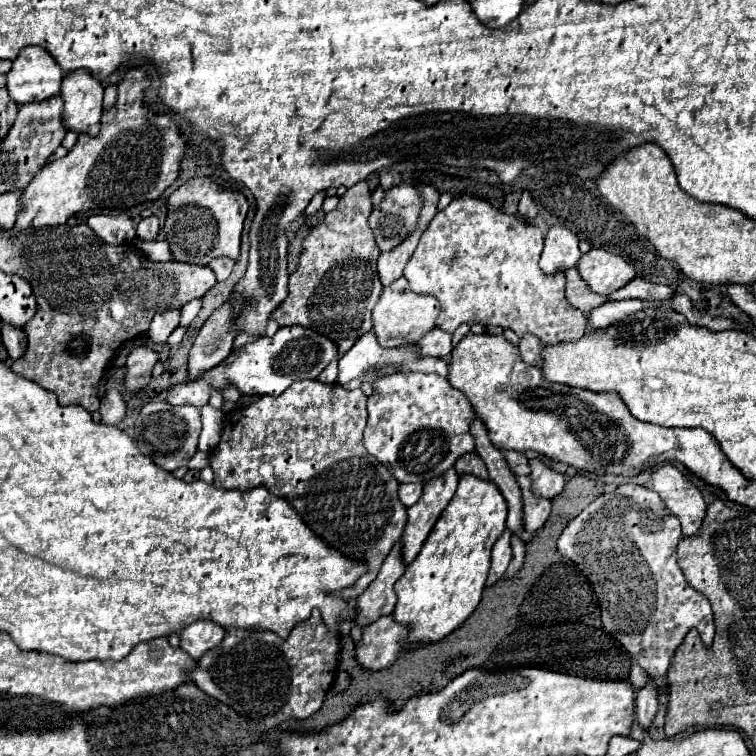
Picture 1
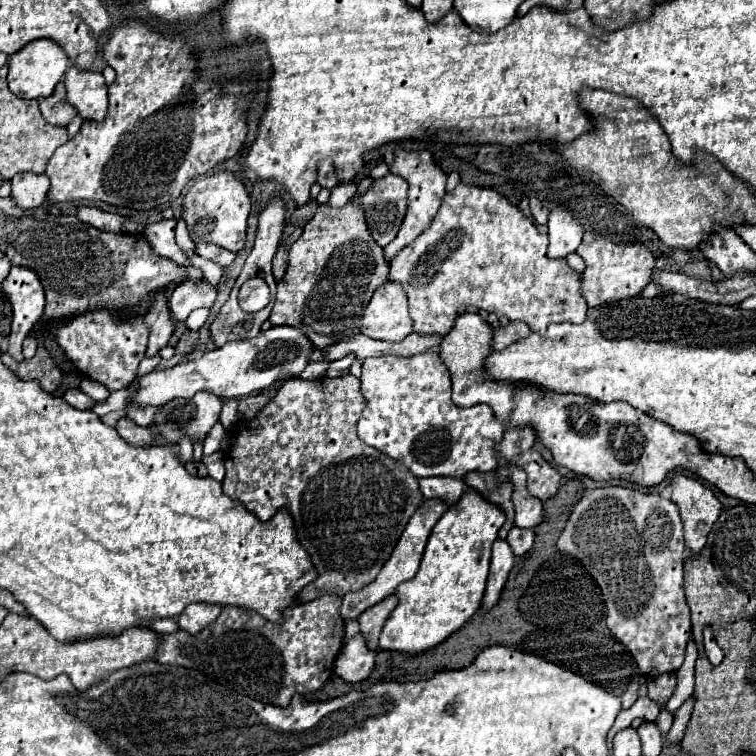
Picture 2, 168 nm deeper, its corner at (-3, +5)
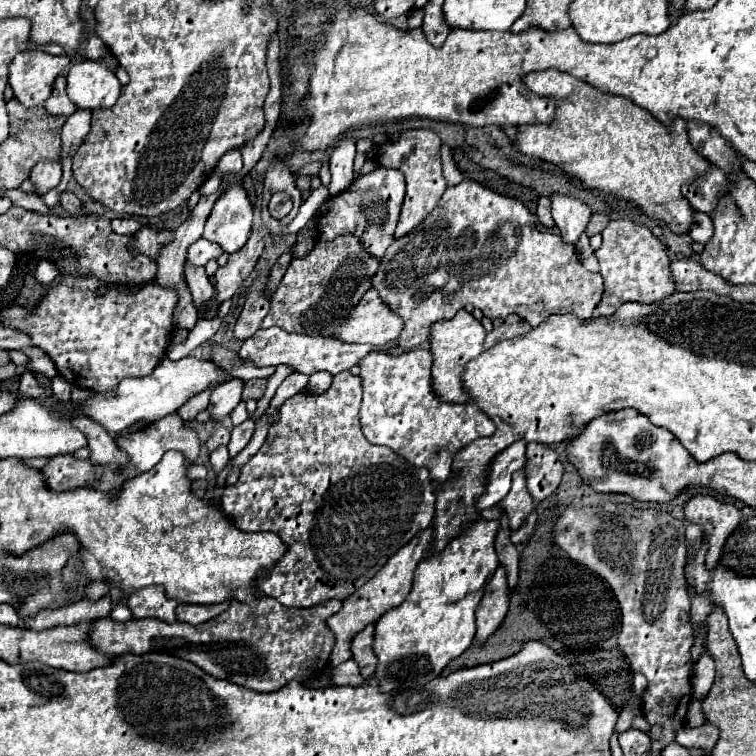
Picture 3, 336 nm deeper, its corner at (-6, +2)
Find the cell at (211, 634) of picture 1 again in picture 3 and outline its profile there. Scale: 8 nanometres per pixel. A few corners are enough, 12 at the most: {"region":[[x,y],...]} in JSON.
{"region":[[228,603],[176,607],[178,621],[200,625],[218,617]]}

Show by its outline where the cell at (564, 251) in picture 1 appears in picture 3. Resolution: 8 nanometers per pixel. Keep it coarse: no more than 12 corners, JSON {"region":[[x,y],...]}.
{"region":[[552,195],[552,217],[566,243],[578,243],[592,213],[586,203]]}

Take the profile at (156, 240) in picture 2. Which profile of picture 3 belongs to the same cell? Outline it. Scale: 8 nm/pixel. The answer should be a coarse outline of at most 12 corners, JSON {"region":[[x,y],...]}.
{"region":[[184,265],[184,277],[198,311],[214,295],[204,267]]}

